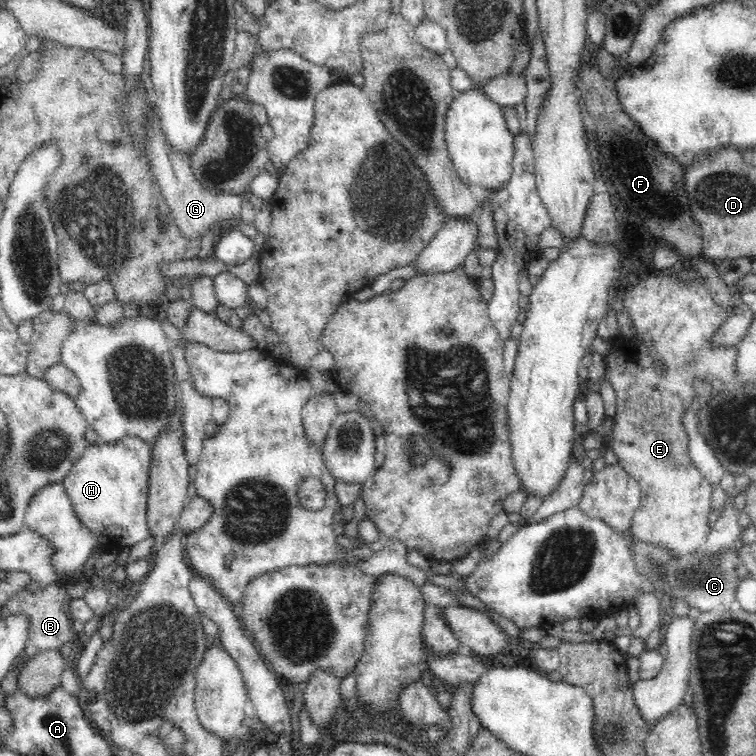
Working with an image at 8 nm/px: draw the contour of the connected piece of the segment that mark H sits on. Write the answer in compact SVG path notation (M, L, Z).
M129 434L115 442L97 441L95 444L87 444L82 456L75 460L71 469L61 480L72 511L79 523L95 536L99 551L118 554L126 546L134 546L149 536L149 521L146 516L149 500L151 445Z

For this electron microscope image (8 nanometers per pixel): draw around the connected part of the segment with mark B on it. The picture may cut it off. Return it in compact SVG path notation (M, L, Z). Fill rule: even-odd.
M56 582L46 585L46 588L38 590L30 590L27 587L18 589L8 598L5 607L10 613L28 613L30 619L30 628L28 633L28 640L22 652L23 663L18 668L19 670L25 665L25 662L34 653L45 649L60 649L66 642L76 642L79 640L72 628L73 619L69 615L70 597L66 591L65 584L56 584Z

